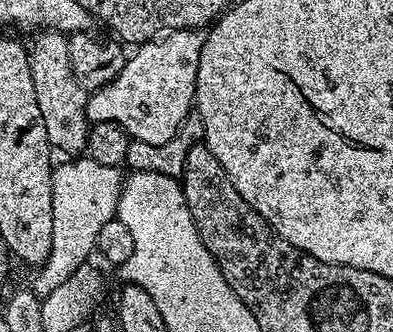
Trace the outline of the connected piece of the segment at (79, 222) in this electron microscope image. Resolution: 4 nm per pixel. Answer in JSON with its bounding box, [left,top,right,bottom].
[32,157,122,297]

